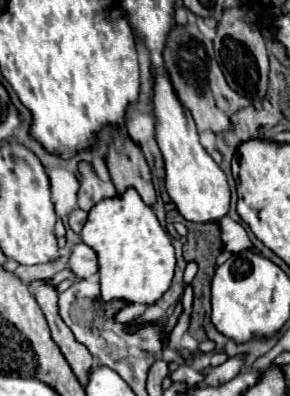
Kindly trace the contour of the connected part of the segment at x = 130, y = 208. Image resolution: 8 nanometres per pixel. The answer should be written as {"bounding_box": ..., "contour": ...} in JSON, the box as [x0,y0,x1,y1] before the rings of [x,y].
{"bounding_box":[82,188,176,324],"contour":[[[130,188],[122,198],[98,202],[88,212],[88,220],[82,228],[82,240],[98,256],[102,300],[124,302],[124,306],[114,316],[118,324],[138,320],[170,288],[176,268],[174,246],[168,234],[162,230],[154,210],[142,202],[136,190]]]}

